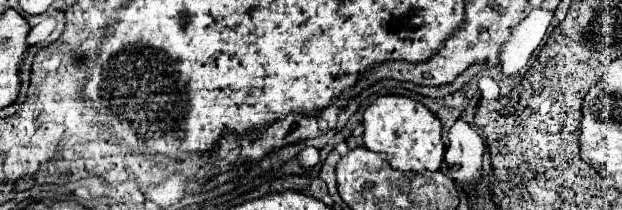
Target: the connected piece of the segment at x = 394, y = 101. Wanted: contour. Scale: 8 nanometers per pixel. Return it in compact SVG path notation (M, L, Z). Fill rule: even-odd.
M386 95L378 97L364 113L364 145L370 151L386 153L388 165L398 171L438 171L444 159L442 125L434 113L430 113L422 103L402 97Z

